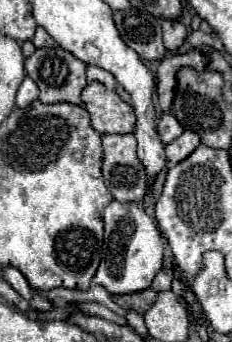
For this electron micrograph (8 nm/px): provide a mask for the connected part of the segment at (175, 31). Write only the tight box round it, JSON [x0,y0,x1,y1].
[163,20,187,50]

